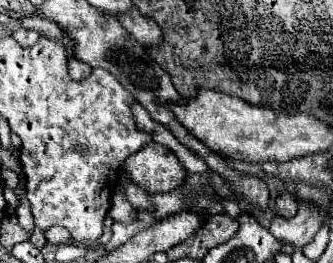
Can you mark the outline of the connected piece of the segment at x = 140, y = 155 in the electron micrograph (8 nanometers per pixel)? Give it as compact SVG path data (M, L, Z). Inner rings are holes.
M159 143L145 145L125 161L123 171L131 179L131 183L145 189L149 195L173 191L183 183L185 169L177 161L177 157Z

